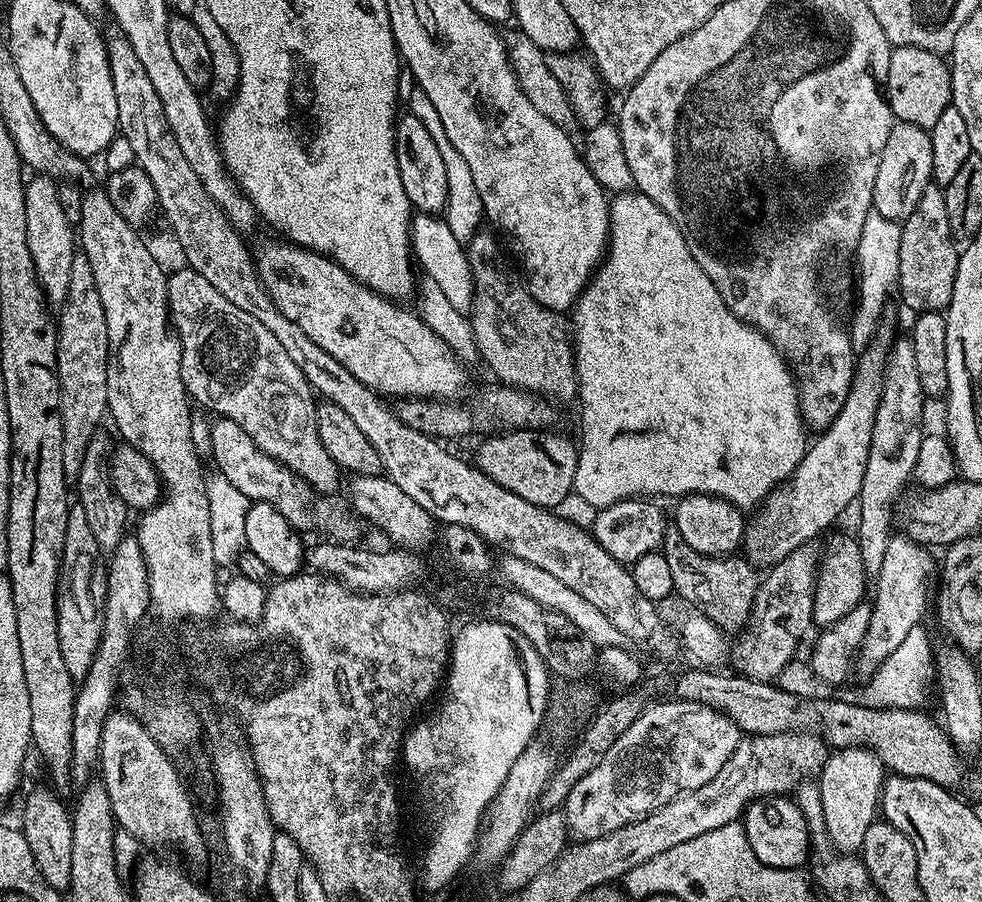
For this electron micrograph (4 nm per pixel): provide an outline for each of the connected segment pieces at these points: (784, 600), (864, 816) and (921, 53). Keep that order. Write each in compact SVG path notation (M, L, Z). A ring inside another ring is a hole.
M803 549L795 550L784 559L775 561L767 571L769 577L762 580L753 593L750 605L753 624L734 648L735 669L741 675L764 683L775 681L793 658L800 640L813 637L816 630L813 615L815 570L818 566L816 568L813 558L804 553Z
M868 748L837 749L827 757L818 774L818 783L823 820L837 852L854 854L863 847L866 830L875 823L878 814L885 779L884 764Z
M918 46L893 47L888 75L882 84L893 117L902 124L917 124L931 130L952 102L952 70L943 55Z

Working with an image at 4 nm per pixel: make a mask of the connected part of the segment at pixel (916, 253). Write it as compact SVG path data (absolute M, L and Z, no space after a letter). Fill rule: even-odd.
M935 182L930 183L926 190L922 190L922 198L918 198L914 214L900 224L896 284L905 306L912 314L944 312L948 309L954 294L954 278L959 261L958 244L950 230L950 218L946 218L944 189Z

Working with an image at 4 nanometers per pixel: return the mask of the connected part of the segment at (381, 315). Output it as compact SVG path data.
M291 243L264 244L254 252L256 275L268 291L268 296L274 306L310 342L322 346L330 358L334 358L350 374L371 388L377 394L400 396L399 398L454 398L464 388L464 368L452 347L445 340L438 338L426 321L421 320L415 311L407 312L404 308L395 308L391 299L385 298L378 292L358 284L344 268L334 260Z

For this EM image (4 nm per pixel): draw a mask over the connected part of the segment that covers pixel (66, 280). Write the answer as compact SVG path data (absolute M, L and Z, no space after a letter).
M36 174L26 184L26 242L30 246L30 256L34 258L36 277L40 289L44 292L45 301L52 306L63 305L68 296L71 282L71 267L78 253L78 240L74 235L74 224L66 218L66 210L62 210L60 189L57 181L47 174Z

